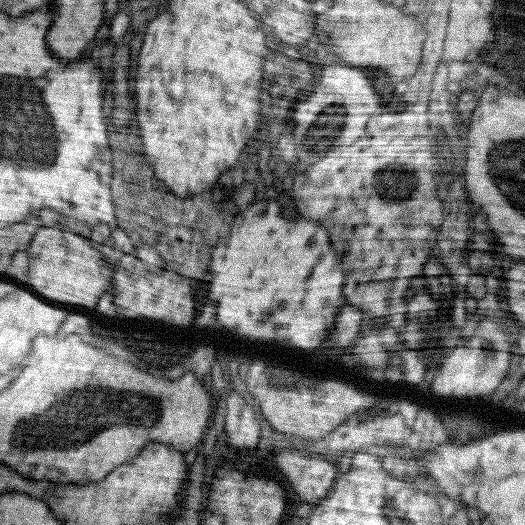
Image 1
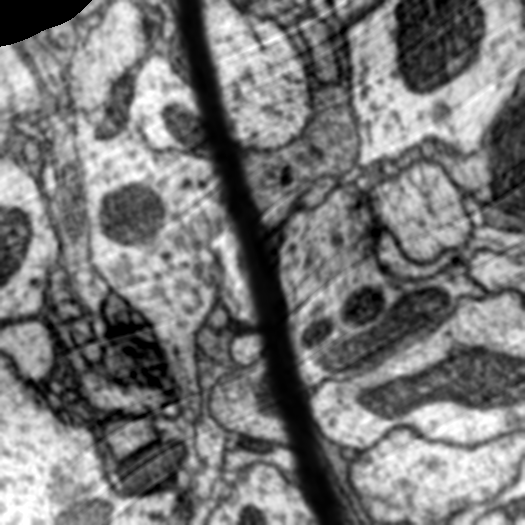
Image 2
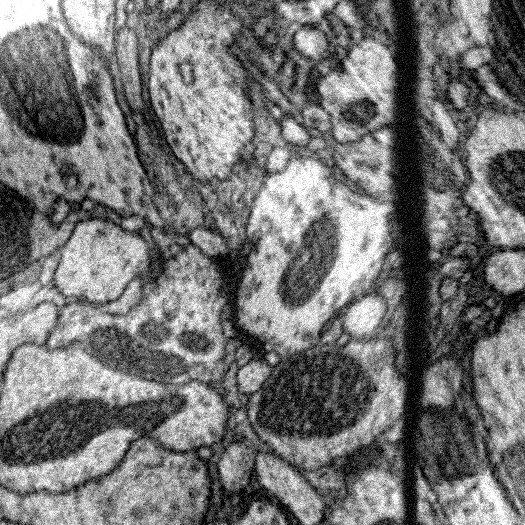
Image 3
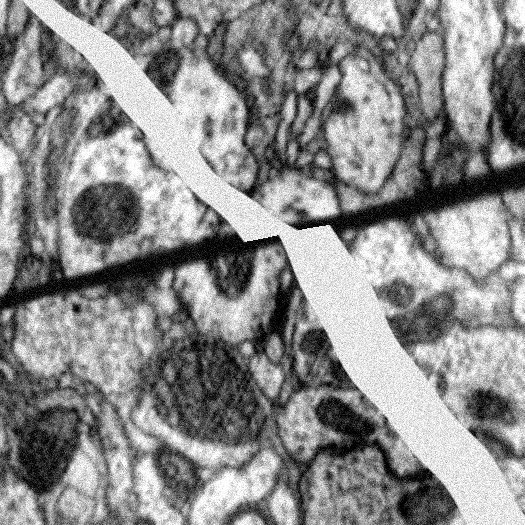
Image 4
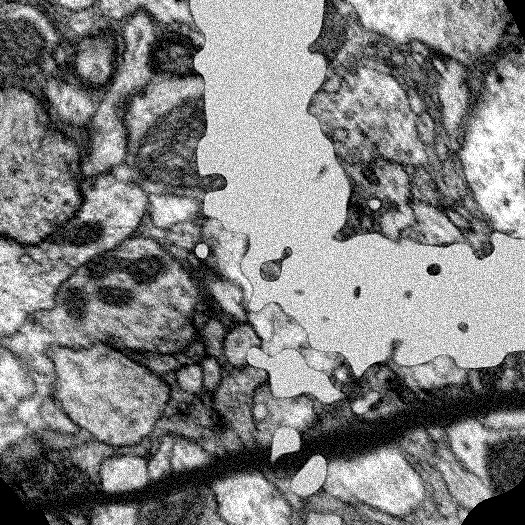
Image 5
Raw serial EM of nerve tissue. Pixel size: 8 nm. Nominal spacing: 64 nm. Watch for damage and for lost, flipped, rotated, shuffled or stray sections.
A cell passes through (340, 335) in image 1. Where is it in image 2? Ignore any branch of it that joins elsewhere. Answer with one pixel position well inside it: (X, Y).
(219, 319)

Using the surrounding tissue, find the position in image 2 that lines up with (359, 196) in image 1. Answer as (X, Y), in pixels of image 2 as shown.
(174, 218)

